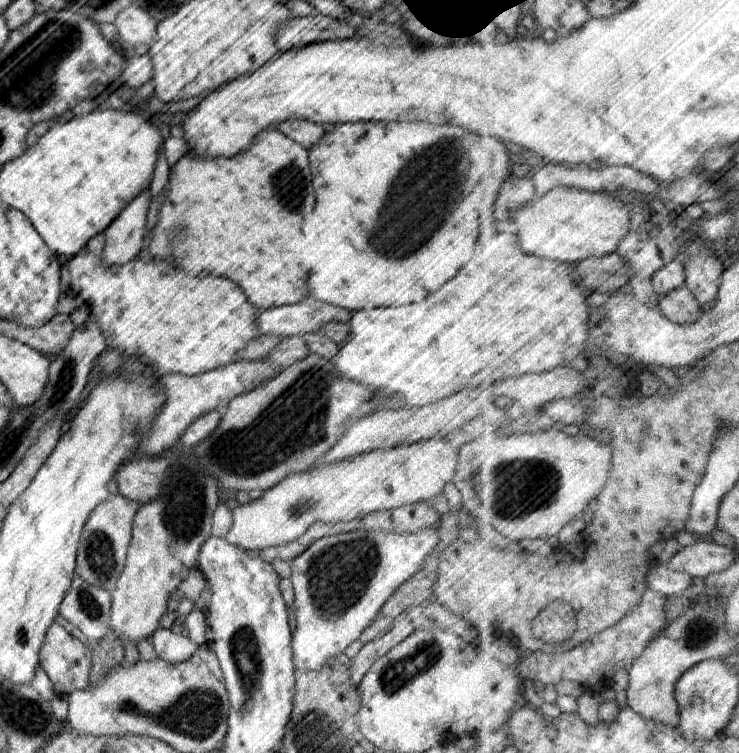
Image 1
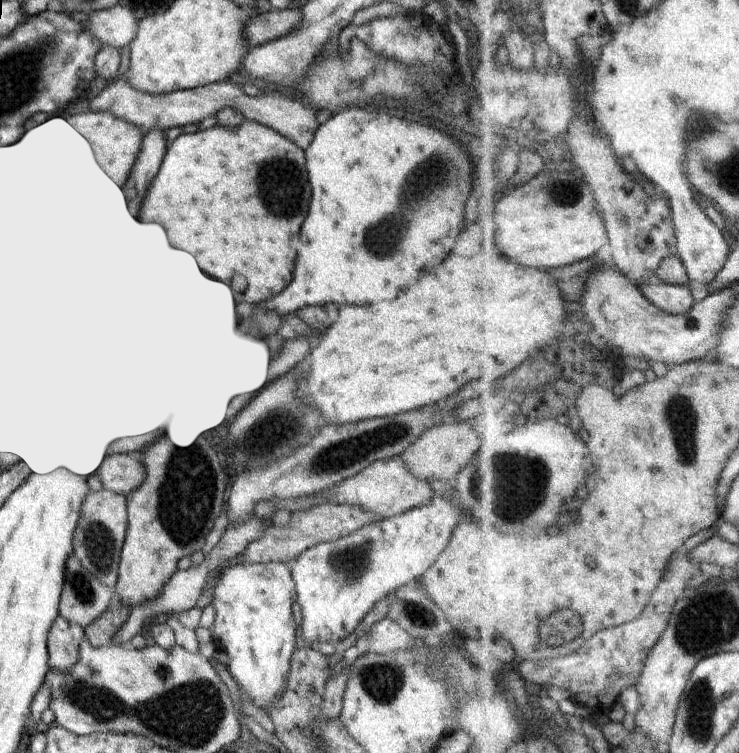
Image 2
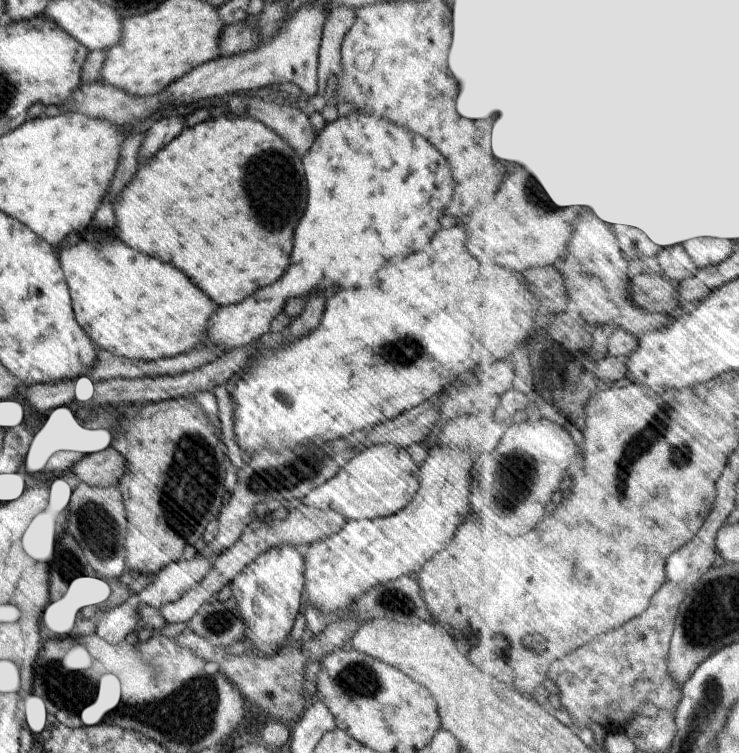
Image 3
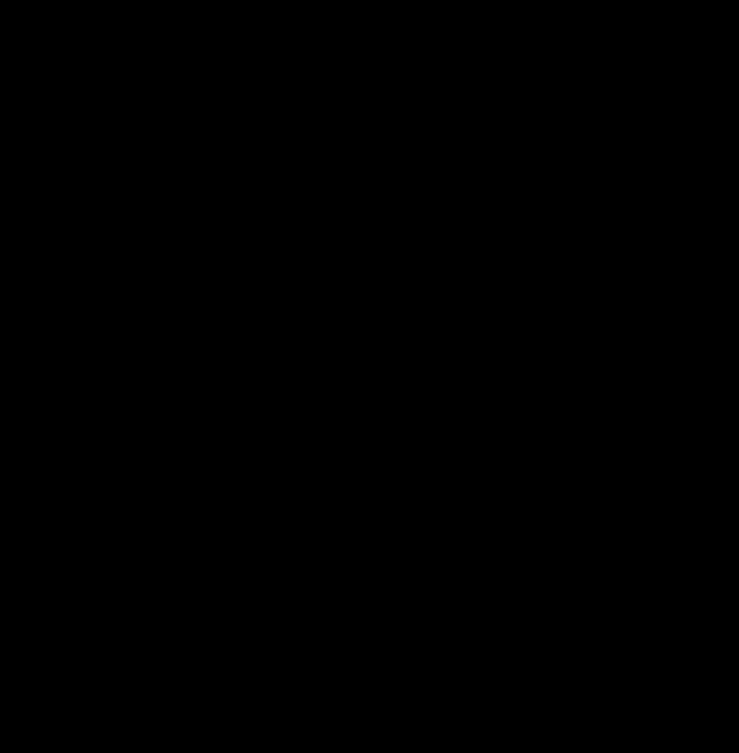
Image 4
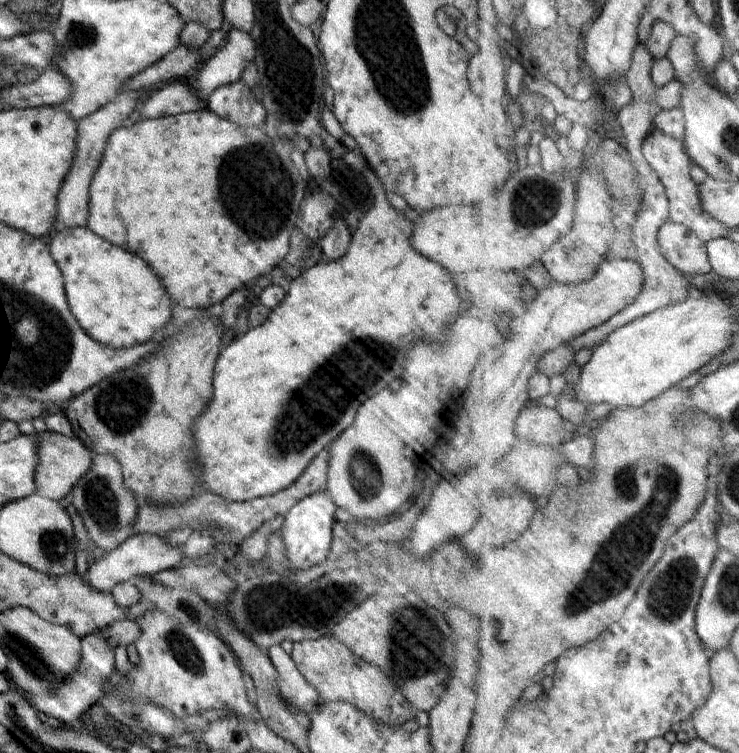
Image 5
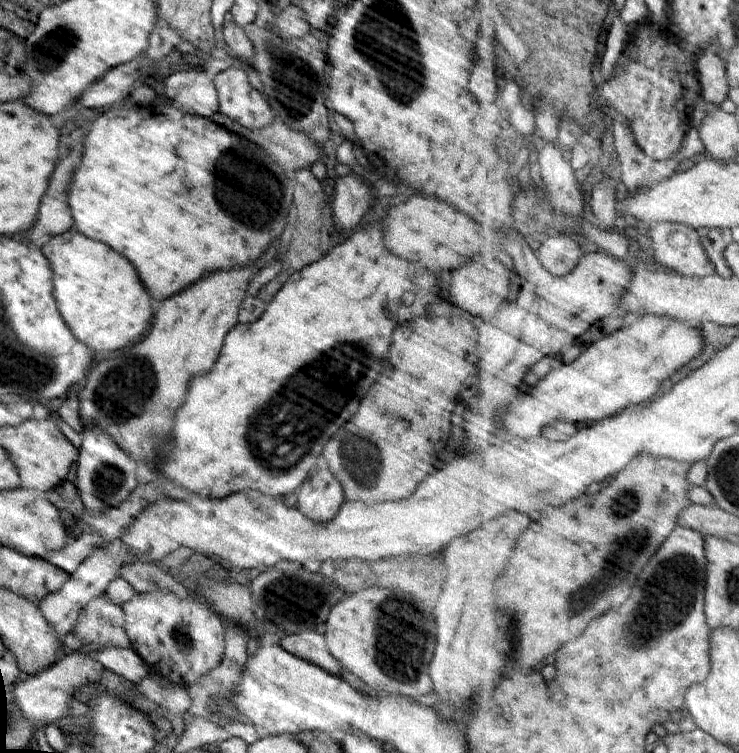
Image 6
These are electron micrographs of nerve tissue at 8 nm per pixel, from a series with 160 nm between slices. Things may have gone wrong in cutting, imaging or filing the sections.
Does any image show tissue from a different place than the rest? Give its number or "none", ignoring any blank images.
none

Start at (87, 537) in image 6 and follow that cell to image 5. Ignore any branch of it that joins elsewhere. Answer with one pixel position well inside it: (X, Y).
(109, 511)

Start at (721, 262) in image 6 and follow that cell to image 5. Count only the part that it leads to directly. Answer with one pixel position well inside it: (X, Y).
(669, 155)

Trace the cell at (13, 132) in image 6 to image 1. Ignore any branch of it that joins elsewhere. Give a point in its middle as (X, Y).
(73, 183)

